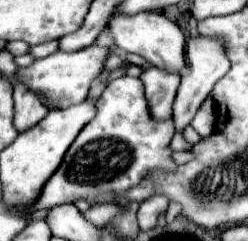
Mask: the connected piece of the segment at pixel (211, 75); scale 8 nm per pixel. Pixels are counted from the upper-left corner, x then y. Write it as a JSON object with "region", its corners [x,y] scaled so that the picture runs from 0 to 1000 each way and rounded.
{"region":[[[774,154],[750,178],[750,245],[758,245],[758,303],[734,311],[734,344],[718,361],[718,394],[702,419],[702,510],[710,544],[734,544],[790,477],[798,444],[823,427],[823,411],[847,394],[863,344],[903,320],[903,303],[927,286],[927,253],[911,237],[911,178],[895,154]]]}

